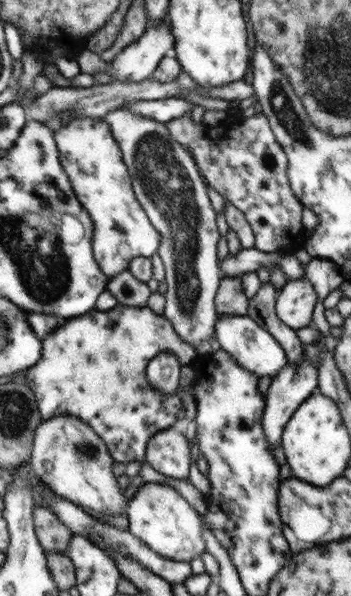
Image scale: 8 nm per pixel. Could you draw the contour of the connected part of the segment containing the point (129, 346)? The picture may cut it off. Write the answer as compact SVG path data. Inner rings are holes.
M116 304L107 311L95 307L84 315L65 319L43 340L44 357L40 356L40 365L28 368L28 373L21 378L35 392L42 419L61 415L80 418L104 440L114 462L127 464L138 460L144 463L148 440L156 433L170 429L186 415L179 392L168 395L154 389L148 383L145 369L148 362L163 351L171 351L181 365L194 364L198 354L176 333L166 316L154 313L147 305L135 308Z

